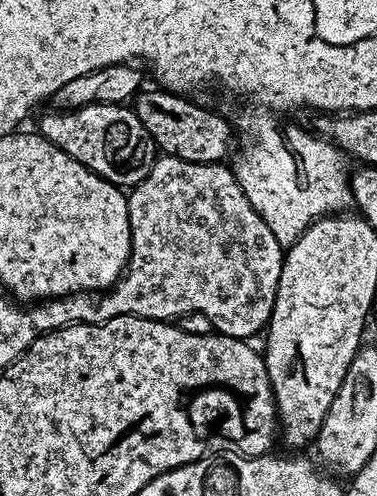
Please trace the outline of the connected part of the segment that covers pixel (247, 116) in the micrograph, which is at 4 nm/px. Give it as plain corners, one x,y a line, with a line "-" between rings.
245,111
241,115
241,131
239,127
239,147
242,151
231,159
233,176
239,181
243,193
247,193
247,201
267,221
267,229
275,233
275,241
283,249
287,249
317,219
344,212
354,206
353,190
349,188
351,167
348,167
344,151
319,139
304,126
296,127
293,123
280,123
273,115
260,115
257,111

